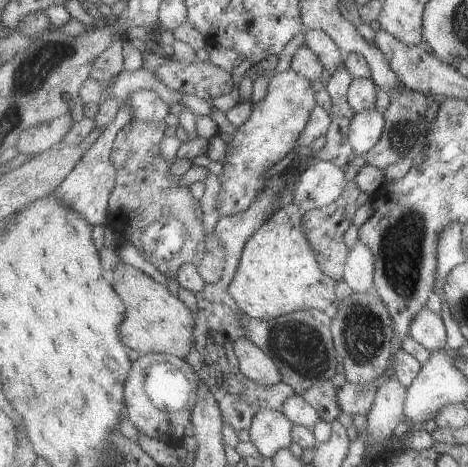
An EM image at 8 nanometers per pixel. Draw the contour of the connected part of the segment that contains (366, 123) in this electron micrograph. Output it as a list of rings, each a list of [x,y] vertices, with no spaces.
[[[375,108],[356,112],[348,131],[352,151],[357,156],[364,156],[381,139],[385,126],[385,116]]]

